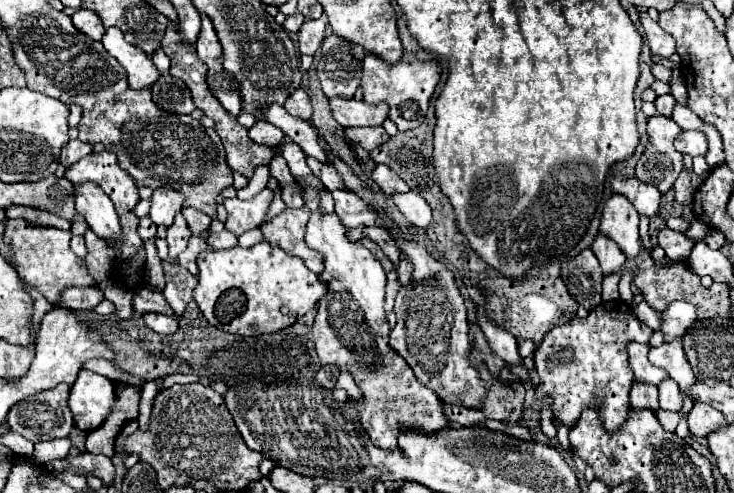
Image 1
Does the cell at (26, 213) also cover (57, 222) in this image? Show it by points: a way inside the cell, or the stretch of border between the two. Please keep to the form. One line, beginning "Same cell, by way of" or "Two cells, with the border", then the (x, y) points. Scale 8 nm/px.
Same cell, by way of (42, 221)

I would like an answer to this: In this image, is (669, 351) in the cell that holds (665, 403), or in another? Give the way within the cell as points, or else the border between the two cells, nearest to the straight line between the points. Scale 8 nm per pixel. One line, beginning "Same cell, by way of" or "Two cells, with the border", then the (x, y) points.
Two cells, with the border (669, 377), (672, 380), (676, 381), (676, 384), (678, 384), (683, 396), (683, 406), (681, 409), (681, 414)

